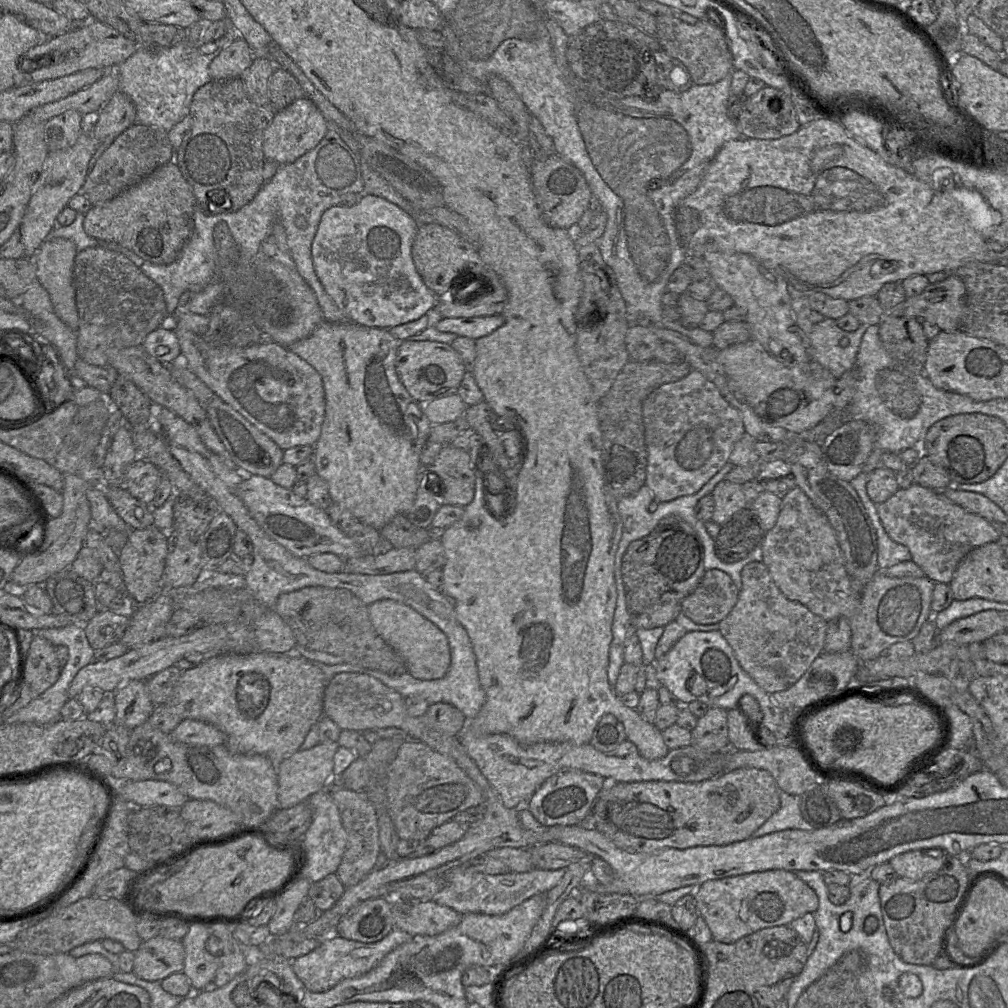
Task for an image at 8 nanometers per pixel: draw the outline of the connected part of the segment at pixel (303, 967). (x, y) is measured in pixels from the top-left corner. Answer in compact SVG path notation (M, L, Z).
M393 928L393 930L379 942L361 943L347 940L337 935L321 938L317 948L310 953L291 960L291 966L296 976L311 992L325 992L344 979L361 976L373 969L389 952L409 941L413 936L407 932Z

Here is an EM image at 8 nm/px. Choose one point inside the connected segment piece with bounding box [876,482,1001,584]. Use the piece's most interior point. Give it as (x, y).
(939, 534)

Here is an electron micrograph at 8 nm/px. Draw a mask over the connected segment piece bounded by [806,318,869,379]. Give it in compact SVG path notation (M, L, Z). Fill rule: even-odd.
M821 318L806 339L811 359L829 370L836 379L840 378L855 368L857 353L868 326L860 324L855 331L847 332L840 329L834 319ZM843 337L849 340L846 347L840 345Z

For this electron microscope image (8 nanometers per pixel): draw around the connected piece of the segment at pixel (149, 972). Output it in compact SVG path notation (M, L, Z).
M160 935L144 941L135 951L133 973L148 982L162 982L183 971L185 949L181 940Z

